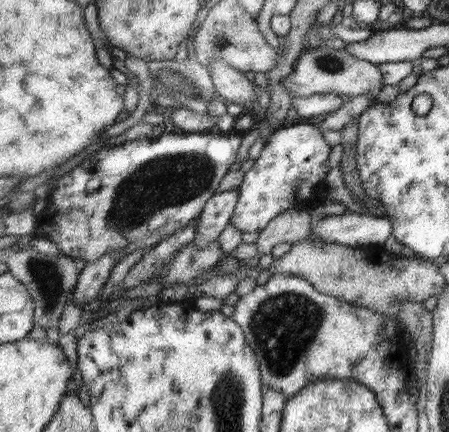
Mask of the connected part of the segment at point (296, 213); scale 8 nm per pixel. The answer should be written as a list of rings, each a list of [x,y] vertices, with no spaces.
[[[296,208],[278,216],[269,226],[260,231],[256,240],[260,254],[270,254],[275,246],[283,243],[294,245],[300,240],[309,239],[313,228],[310,228],[310,215],[304,208]]]

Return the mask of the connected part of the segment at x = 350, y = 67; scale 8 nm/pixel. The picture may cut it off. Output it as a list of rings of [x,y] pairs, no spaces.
[[[308,48],[307,52],[300,55],[292,70],[292,74],[282,82],[288,89],[288,95],[308,97],[313,94],[332,93],[342,97],[356,97],[362,95],[375,98],[385,85],[383,72],[378,65],[360,60],[344,50],[331,48]]]

